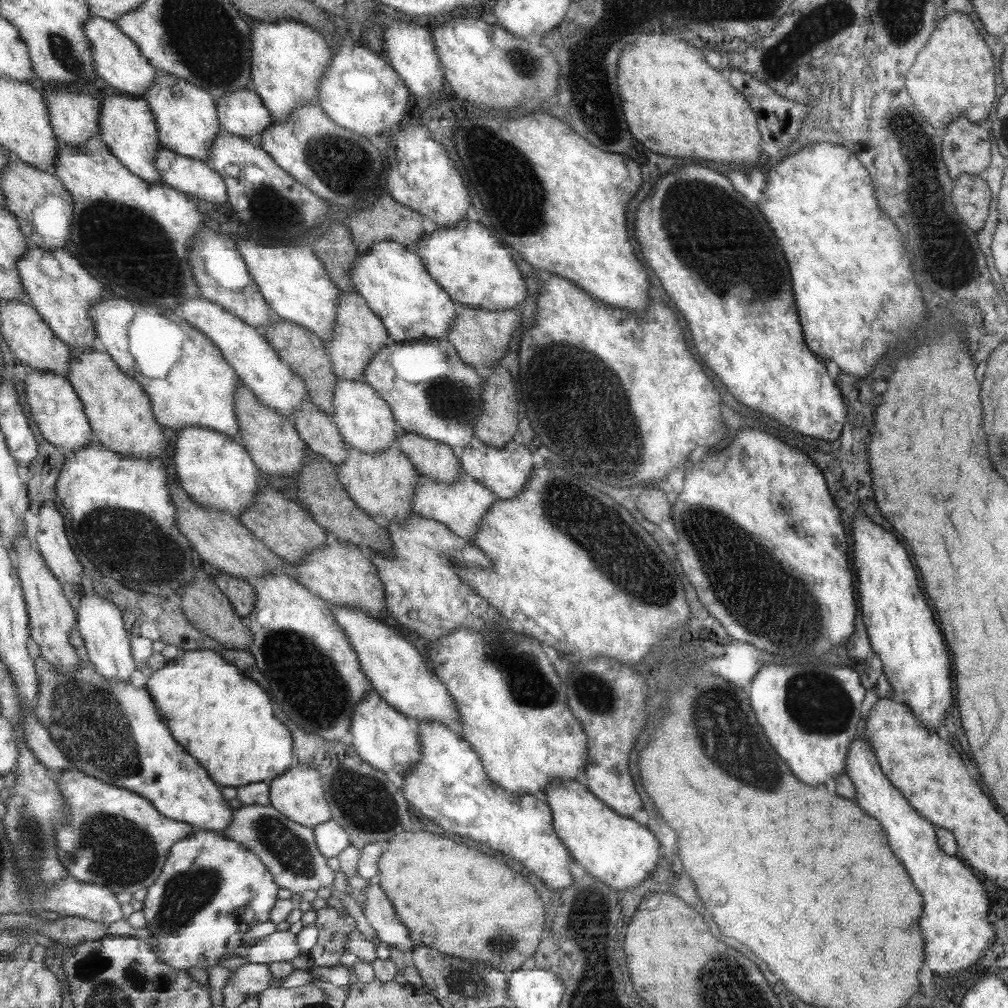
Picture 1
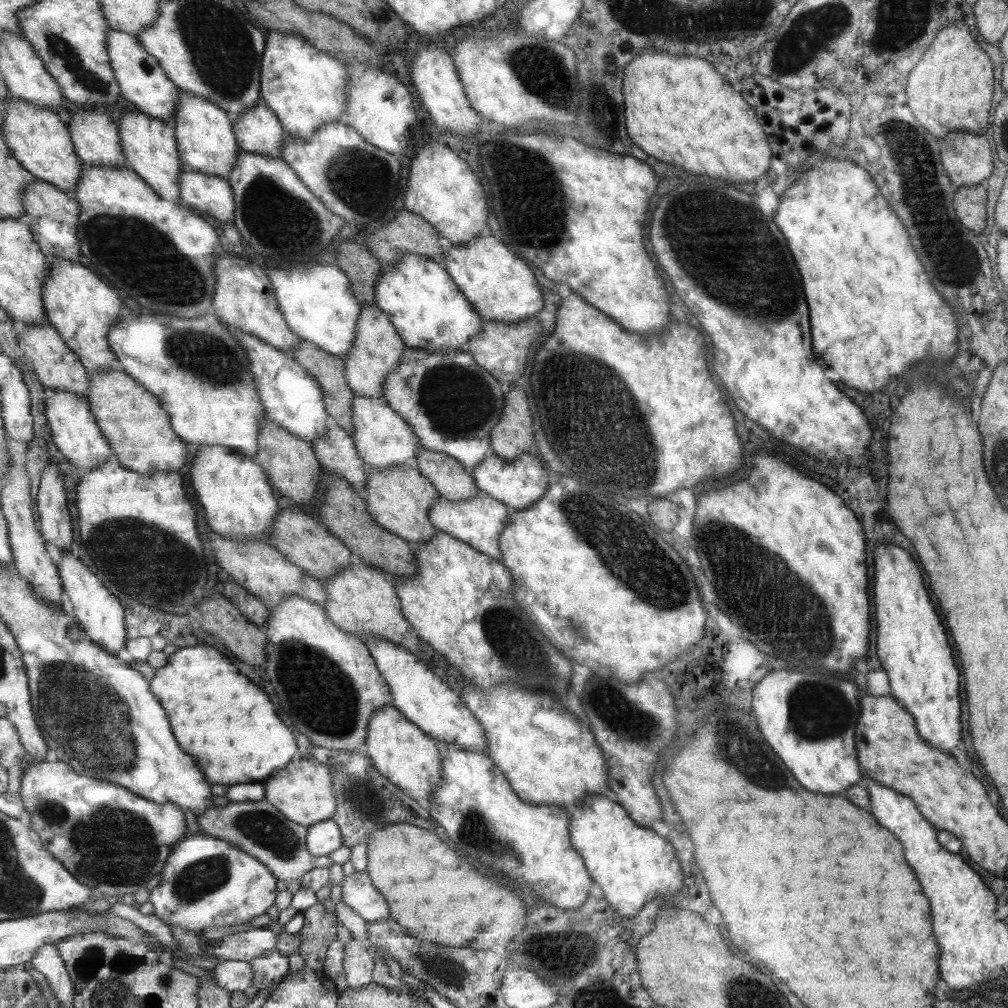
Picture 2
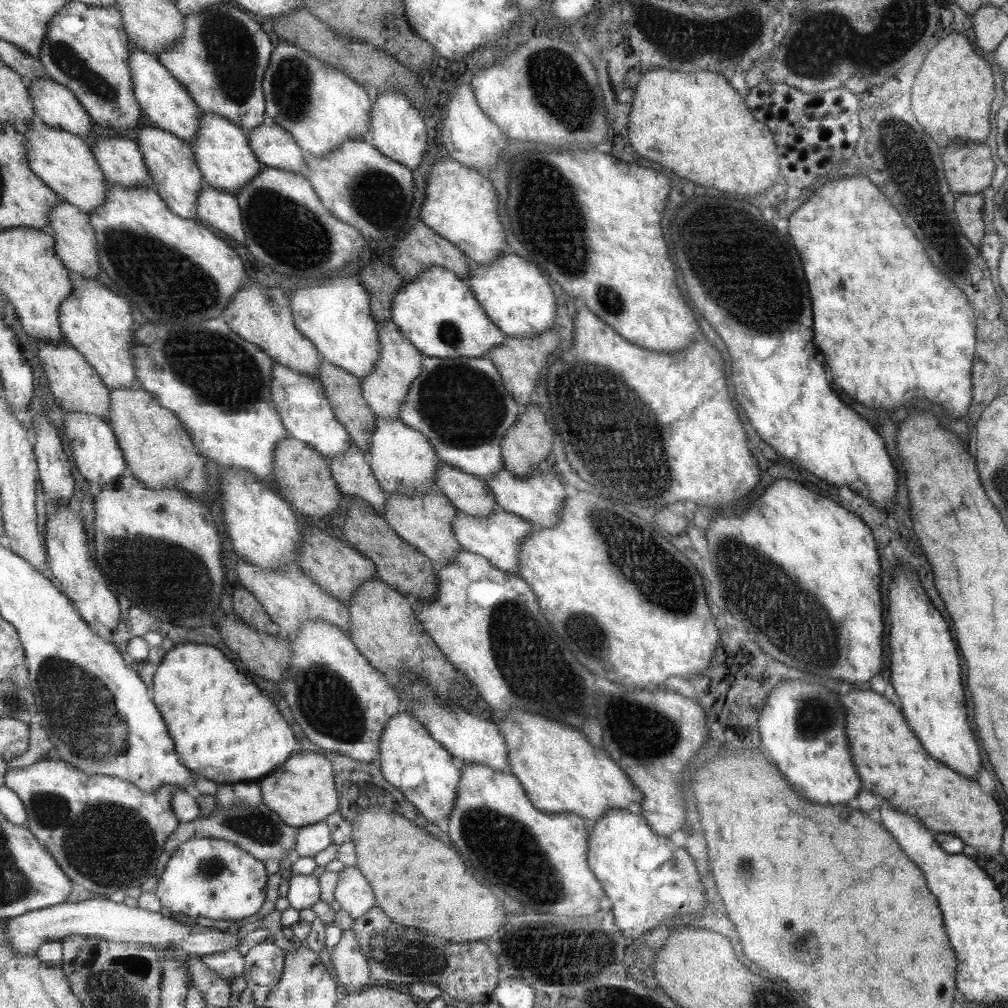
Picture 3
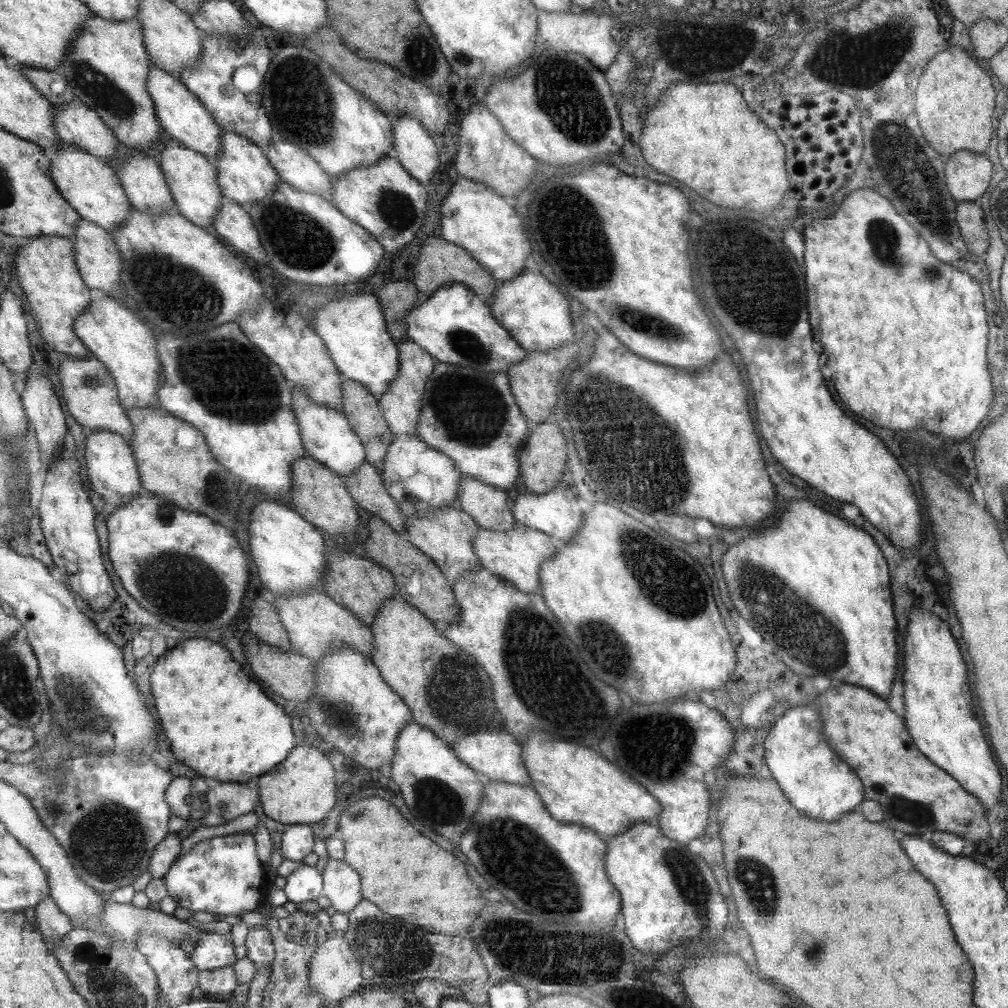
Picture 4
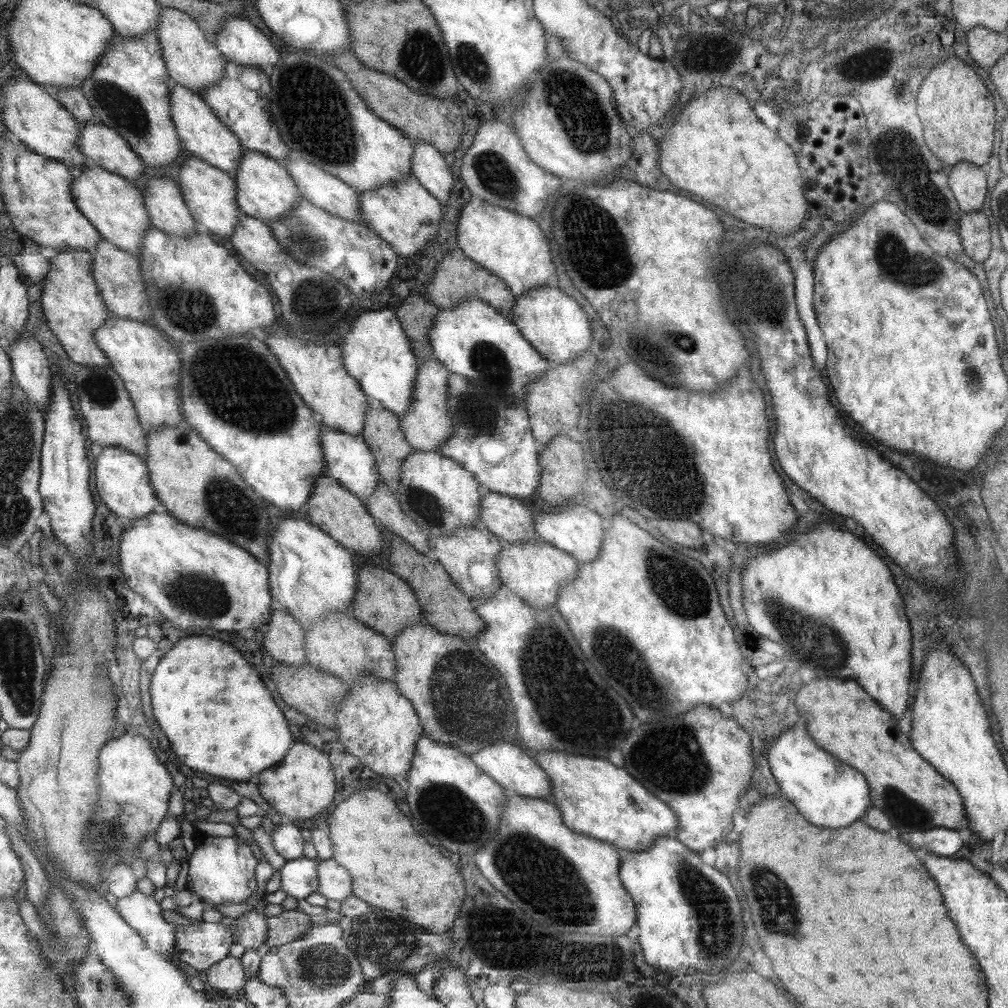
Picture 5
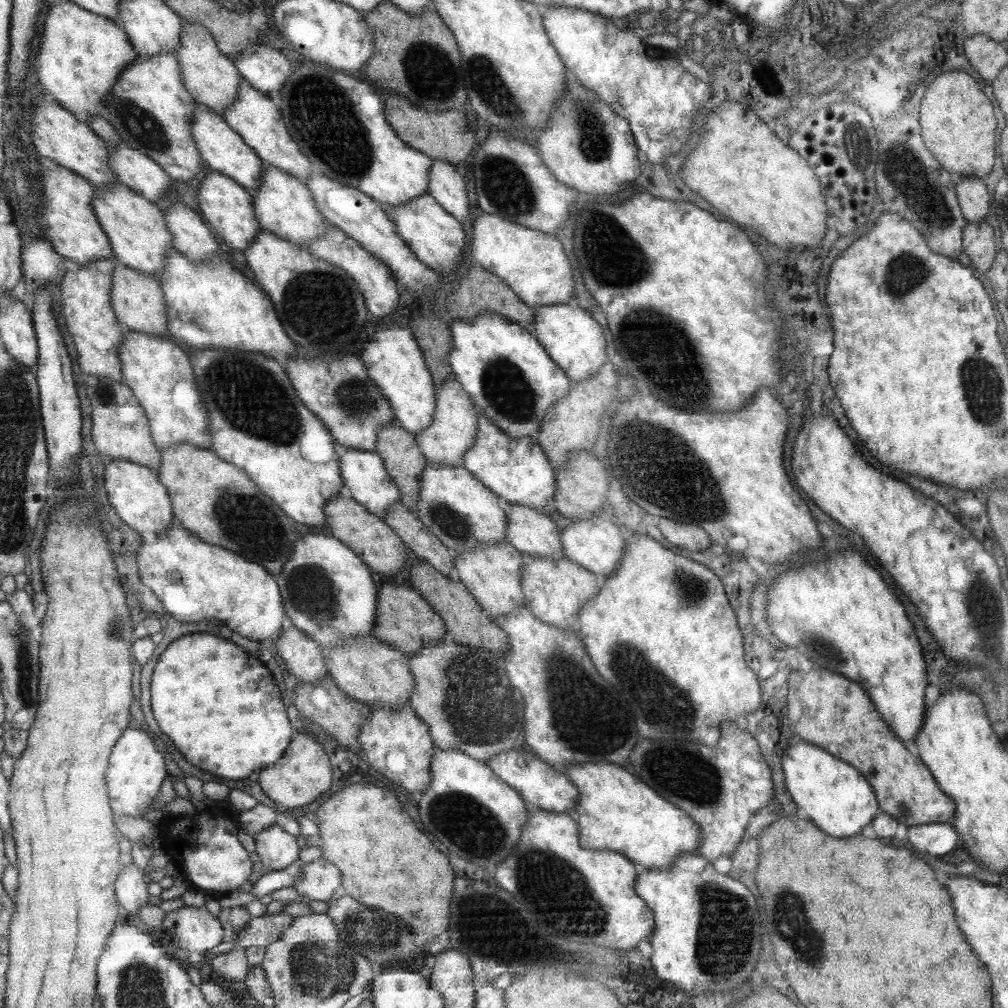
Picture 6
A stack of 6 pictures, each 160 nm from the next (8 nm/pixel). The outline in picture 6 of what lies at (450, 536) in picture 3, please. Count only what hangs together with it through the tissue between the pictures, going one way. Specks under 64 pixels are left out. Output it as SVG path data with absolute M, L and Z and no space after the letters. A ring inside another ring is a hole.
M500 540L491 546L486 546L484 543L475 552L464 552L456 556L455 578L467 585L485 612L497 620L504 614L517 612L520 606L525 607L526 596L522 591L520 576L522 566L524 566L524 554L508 541Z

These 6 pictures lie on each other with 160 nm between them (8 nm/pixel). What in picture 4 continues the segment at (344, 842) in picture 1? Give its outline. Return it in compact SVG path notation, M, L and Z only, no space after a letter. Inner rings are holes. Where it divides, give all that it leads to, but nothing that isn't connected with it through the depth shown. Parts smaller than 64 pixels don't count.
M308 824L289 825L282 835L282 857L296 862L313 853L315 831Z

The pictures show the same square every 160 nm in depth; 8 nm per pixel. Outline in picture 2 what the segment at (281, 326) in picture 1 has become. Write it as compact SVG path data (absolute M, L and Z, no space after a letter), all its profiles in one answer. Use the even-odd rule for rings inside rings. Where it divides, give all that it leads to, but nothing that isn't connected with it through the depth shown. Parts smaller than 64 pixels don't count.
M302 340L300 346L293 352L294 360L304 365L312 376L319 382L323 390L324 400L328 404L328 413L332 421L340 425L351 437L355 435L354 404L355 392L349 387L347 376L345 376L345 359L341 359L330 352L325 352L317 344Z

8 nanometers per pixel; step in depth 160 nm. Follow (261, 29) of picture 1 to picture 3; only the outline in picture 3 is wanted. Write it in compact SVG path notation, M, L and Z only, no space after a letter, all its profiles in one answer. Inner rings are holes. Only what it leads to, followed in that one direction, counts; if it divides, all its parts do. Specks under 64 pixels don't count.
M281 44L265 80L266 112L315 158L327 156L348 140L364 140L372 128L374 97L347 72L319 60L297 45Z

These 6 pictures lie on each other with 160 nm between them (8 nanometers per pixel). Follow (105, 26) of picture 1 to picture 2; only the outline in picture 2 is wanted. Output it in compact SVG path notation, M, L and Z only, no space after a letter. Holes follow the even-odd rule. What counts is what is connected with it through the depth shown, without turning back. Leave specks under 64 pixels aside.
M111 28L108 52L112 56L112 67L120 82L124 98L133 102L140 111L176 126L175 118L181 90L168 77L165 69L160 65L160 60L141 44L140 38Z

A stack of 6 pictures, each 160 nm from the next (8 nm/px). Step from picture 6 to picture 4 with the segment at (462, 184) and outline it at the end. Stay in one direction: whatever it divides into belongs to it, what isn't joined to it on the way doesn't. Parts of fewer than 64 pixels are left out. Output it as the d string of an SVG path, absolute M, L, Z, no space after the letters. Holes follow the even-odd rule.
M412 116L393 118L396 147L389 156L395 156L406 169L424 185L431 184L441 166L439 148L424 124Z

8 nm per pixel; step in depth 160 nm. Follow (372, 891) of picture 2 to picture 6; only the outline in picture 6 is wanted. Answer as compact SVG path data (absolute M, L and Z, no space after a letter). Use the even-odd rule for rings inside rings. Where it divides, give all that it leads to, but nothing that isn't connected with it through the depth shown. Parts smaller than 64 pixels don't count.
M321 858L321 860L317 860L310 864L305 863L305 866L303 866L303 877L305 878L303 878L301 882L295 884L295 891L300 893L300 896L308 896L309 898L312 898L312 900L326 902L333 894L343 891L341 886L341 884L343 884L341 870L325 858Z

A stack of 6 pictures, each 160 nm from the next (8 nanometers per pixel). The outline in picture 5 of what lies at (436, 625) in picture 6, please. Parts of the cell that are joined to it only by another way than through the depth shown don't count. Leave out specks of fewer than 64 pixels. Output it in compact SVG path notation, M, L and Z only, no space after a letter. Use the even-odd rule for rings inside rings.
M362 565L358 572L358 593L351 613L361 623L376 629L391 642L395 641L398 634L404 632L406 628L416 624L429 623L419 597L405 579L392 570L387 571L381 567L370 565Z

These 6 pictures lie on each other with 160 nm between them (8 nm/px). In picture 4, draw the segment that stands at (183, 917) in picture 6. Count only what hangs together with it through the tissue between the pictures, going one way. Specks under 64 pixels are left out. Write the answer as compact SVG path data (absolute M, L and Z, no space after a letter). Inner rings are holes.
M207 933L192 952L195 966L200 970L215 970L231 966L239 960L235 956L235 944L231 933Z

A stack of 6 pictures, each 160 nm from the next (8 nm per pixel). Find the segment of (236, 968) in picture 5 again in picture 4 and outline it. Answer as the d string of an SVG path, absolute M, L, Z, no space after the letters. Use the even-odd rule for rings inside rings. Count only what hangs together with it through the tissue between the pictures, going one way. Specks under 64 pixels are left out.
M233 965L215 970L200 971L199 986L207 994L207 1000L227 1001L239 986L237 971Z

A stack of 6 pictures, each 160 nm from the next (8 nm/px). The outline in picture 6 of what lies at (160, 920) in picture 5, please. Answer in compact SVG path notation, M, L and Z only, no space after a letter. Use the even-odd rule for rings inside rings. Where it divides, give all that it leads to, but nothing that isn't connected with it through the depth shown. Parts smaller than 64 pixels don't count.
M137 864L125 865L116 881L117 899L128 912L129 918L136 921L139 908L149 902L145 872Z

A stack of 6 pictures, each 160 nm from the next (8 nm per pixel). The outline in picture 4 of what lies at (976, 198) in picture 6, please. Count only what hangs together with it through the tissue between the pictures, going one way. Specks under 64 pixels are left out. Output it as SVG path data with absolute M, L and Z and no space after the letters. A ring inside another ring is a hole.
M959 150L945 156L947 189L957 202L972 202L989 186L991 163L976 152Z

